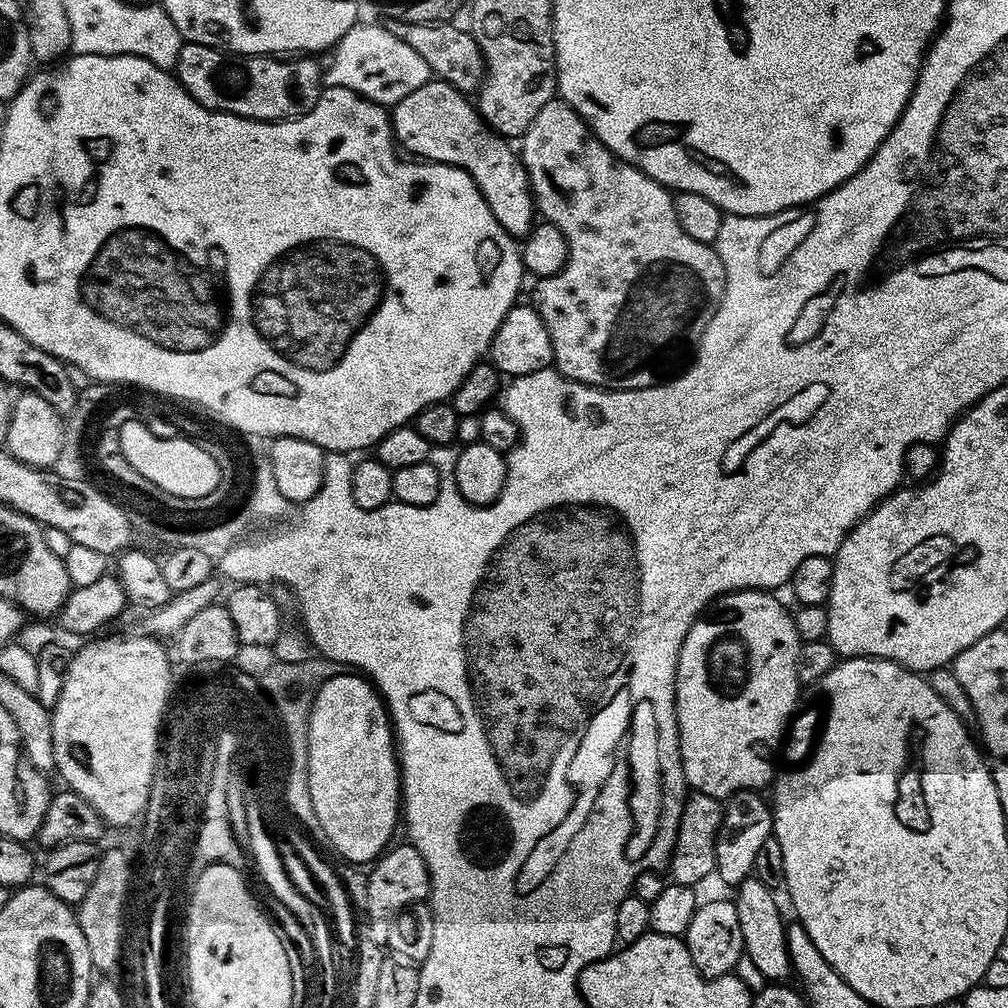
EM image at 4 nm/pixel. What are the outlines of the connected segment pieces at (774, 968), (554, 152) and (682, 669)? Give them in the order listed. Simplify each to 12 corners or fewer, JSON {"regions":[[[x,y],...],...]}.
{"regions":[[[755,874],[735,885],[744,955],[768,982],[789,975],[786,920]],[[563,99],[519,141],[568,243],[565,380],[651,388],[724,296],[673,193]],[[719,597],[676,663],[689,789],[763,789],[802,695],[793,613]]]}

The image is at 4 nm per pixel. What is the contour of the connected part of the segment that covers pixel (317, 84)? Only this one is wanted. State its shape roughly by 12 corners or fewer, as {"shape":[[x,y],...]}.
{"shape":[[185,43],[174,72],[210,110],[275,122],[322,91],[315,59]]}

